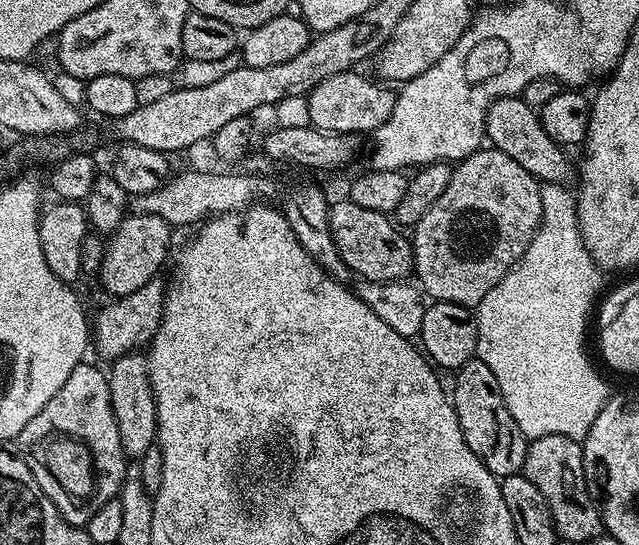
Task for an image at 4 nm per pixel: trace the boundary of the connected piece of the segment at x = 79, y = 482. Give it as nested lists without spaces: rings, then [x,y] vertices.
[[[75,364],[72,374],[48,398],[42,409],[18,430],[22,460],[32,470],[36,486],[56,506],[68,523],[84,526],[104,506],[115,499],[125,482],[128,457],[120,446],[120,430],[116,430],[116,414],[112,414],[110,377],[94,364]]]

